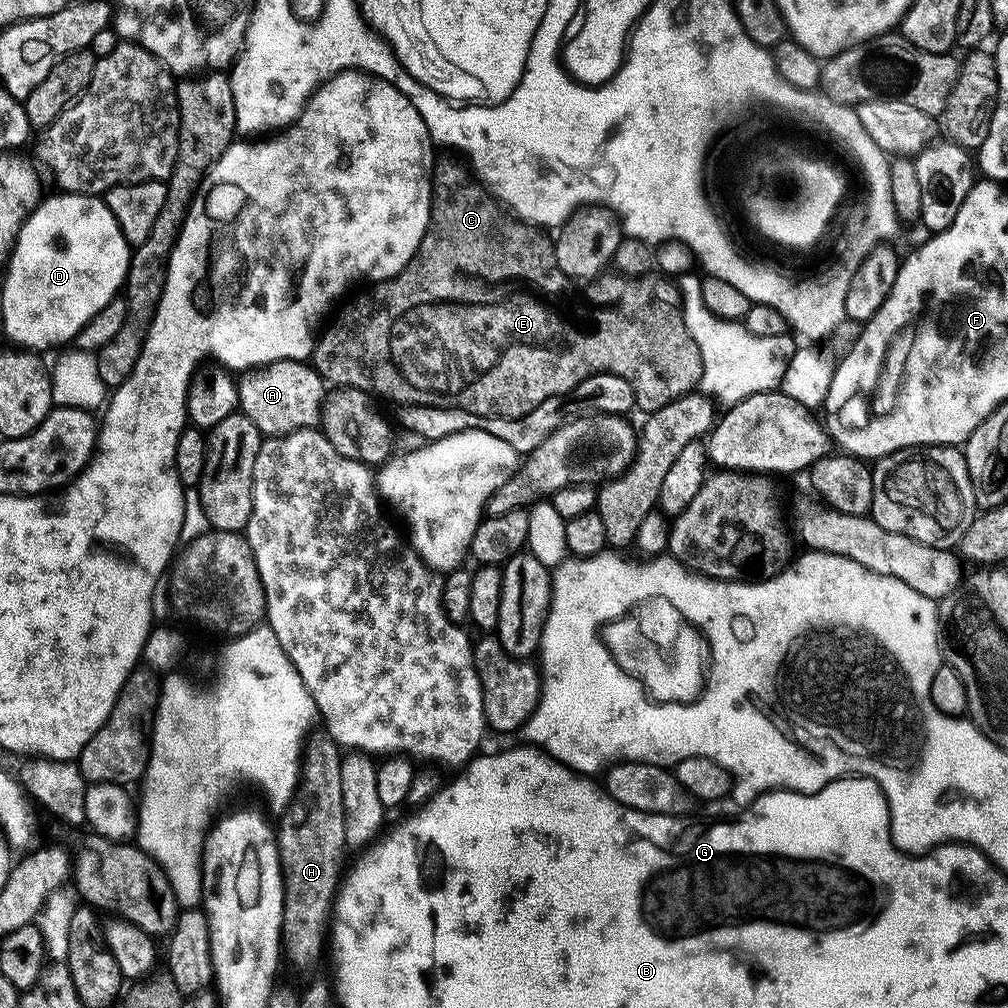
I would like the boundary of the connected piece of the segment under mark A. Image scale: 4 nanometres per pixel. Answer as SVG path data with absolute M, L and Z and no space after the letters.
M275 360L247 369L241 376L244 377L238 380L239 411L250 418L265 437L282 436L299 428L316 428L319 425L326 384L315 367L298 360Z

